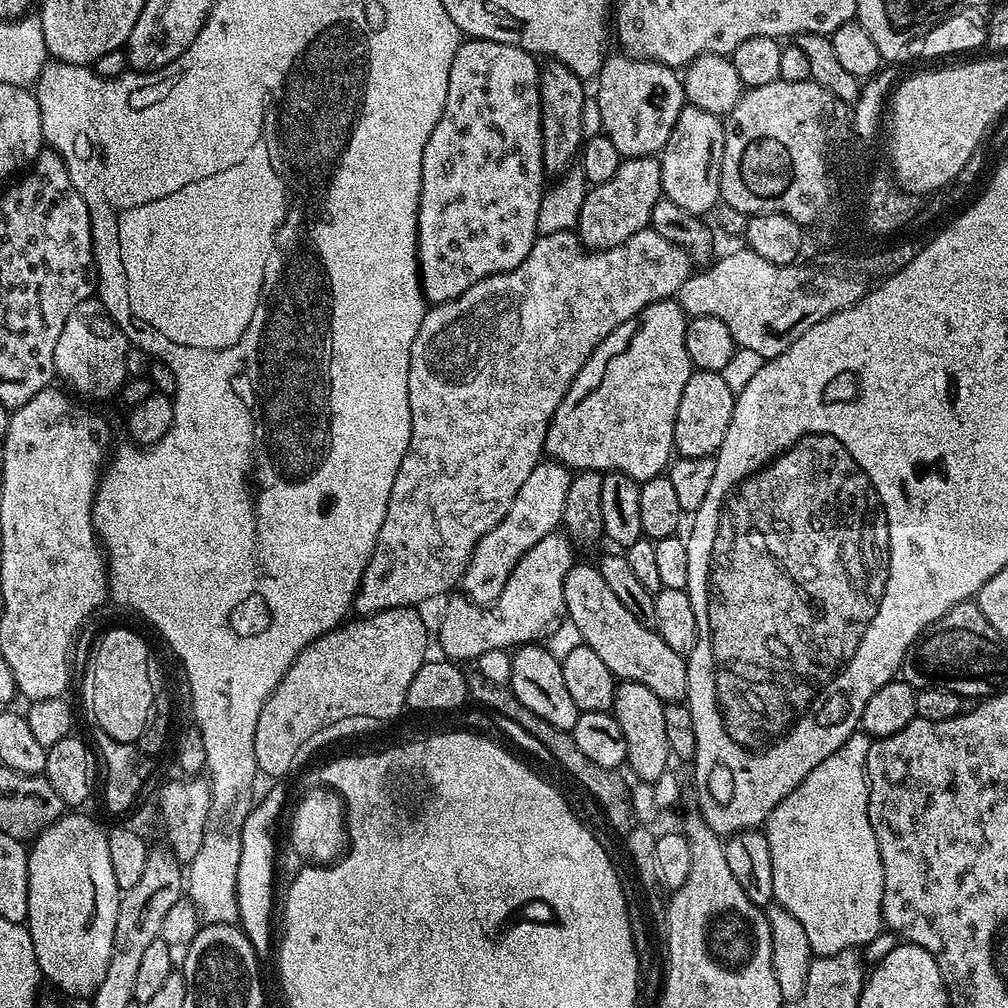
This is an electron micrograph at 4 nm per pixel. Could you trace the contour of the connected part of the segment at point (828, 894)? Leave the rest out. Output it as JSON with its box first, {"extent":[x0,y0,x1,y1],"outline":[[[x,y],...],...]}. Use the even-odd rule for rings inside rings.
{"extent":[766,730,884,956],"outline":[[[857,730],[830,754],[774,810],[766,821],[766,835],[772,863],[772,894],[775,903],[781,904],[806,930],[810,946],[816,956],[833,956],[848,948],[859,949],[868,944],[882,930],[882,890],[884,867],[868,817],[868,771],[866,758],[870,754],[873,737]]]}

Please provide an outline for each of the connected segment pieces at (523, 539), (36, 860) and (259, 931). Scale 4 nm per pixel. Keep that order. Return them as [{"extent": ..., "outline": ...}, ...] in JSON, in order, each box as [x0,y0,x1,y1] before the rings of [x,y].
[{"extent":[459,458,573,606],"outline":[[[551,458],[541,459],[530,470],[530,478],[522,482],[522,490],[514,494],[514,502],[492,529],[472,548],[472,556],[461,576],[459,587],[463,595],[481,606],[497,603],[507,579],[510,578],[519,560],[536,542],[541,542],[548,534],[561,527],[566,506],[566,494],[570,490],[573,473],[567,464],[561,464]]]},{"extent":[26,814,122,997],"outline":[[[65,814],[56,820],[46,831],[41,832],[35,840],[31,841],[28,848],[28,918],[26,927],[30,938],[34,942],[34,954],[40,967],[40,975],[45,981],[57,984],[68,996],[92,997],[102,986],[102,978],[106,978],[106,966],[110,966],[110,954],[112,953],[112,943],[114,942],[114,926],[118,922],[120,913],[120,897],[122,891],[115,884],[113,867],[110,866],[110,855],[107,852],[107,835],[102,834],[88,820],[71,820],[71,815]]]},{"extent":[236,780,288,956],"outline":[[[278,780],[260,801],[253,805],[243,820],[240,831],[242,849],[238,862],[238,886],[236,887],[236,901],[239,908],[239,927],[246,934],[257,955],[264,956],[270,946],[272,932],[272,912],[274,910],[274,856],[276,842],[274,840],[274,826],[286,802],[288,790],[285,781]]]}]

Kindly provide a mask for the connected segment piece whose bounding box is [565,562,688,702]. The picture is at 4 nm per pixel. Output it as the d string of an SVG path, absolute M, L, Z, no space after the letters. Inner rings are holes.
M573 563L572 568L565 574L565 613L567 619L578 626L583 643L587 644L590 650L594 650L594 654L598 654L598 658L602 658L606 666L610 666L613 676L620 680L642 682L642 686L650 686L650 690L654 690L654 694L658 694L658 698L665 702L680 702L687 697L687 659L681 653L670 650L659 632L647 624L640 624L638 618L634 618L634 614L630 614L630 610L626 610L626 606L622 606L618 598L614 598L614 593L610 586L606 586L599 567L592 565L591 568L588 564Z

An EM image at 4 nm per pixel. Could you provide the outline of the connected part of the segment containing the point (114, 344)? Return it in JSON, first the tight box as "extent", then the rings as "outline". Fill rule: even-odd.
{"extent":[54,298,130,398],"outline":[[[98,298],[83,300],[70,312],[69,318],[58,336],[54,354],[57,377],[63,379],[77,395],[86,394],[92,398],[108,398],[117,395],[127,379],[130,341]]]}

